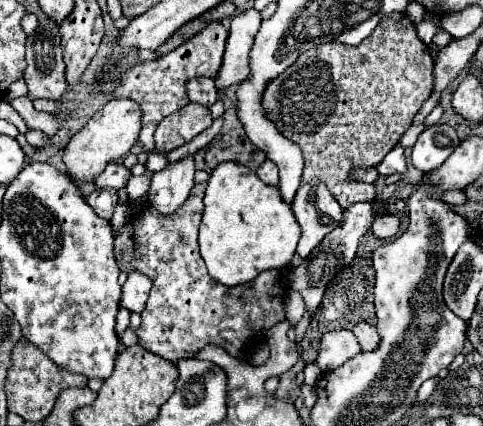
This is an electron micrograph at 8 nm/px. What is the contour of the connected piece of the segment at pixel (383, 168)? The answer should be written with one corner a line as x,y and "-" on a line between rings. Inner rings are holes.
396,145
376,167
378,173
406,173
406,161
404,161
404,149

